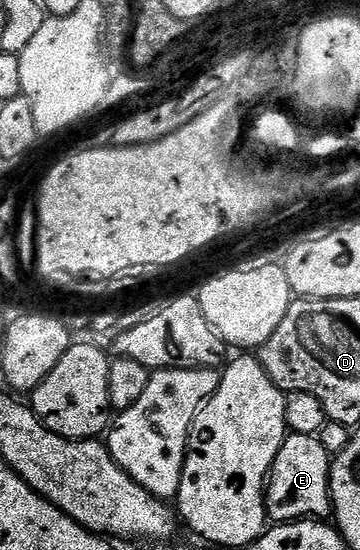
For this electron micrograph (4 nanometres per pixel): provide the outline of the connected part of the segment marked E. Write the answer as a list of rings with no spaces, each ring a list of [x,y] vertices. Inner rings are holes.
[[[288,434],[267,477],[267,518],[272,524],[296,523],[299,519],[327,521],[332,518],[332,458],[333,455],[326,451],[316,436]]]

